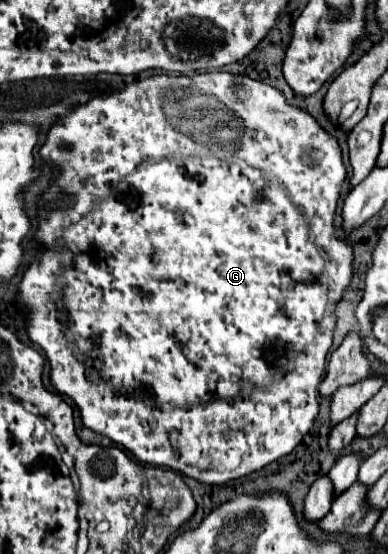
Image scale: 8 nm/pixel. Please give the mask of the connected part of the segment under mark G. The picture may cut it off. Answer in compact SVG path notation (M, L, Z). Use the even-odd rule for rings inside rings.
M225 71L193 73L189 77L159 73L129 83L109 95L97 95L95 99L89 99L85 105L73 105L65 117L55 119L55 123L47 131L47 139L39 155L51 167L59 167L55 177L49 181L49 187L45 189L41 201L43 203L63 201L67 197L67 207L59 207L53 211L45 209L45 205L39 207L37 211L39 227L35 233L37 253L29 261L21 283L17 285L17 303L21 305L19 311L25 319L25 331L29 339L35 345L39 345L47 355L51 385L77 405L83 425L123 445L141 463L169 467L209 485L225 485L227 481L259 471L265 465L273 463L275 459L291 453L307 435L307 431L313 427L313 421L319 415L319 385L325 375L325 357L331 347L331 335L327 331L321 333L321 321L327 311L327 279L329 279L331 319L335 319L335 307L353 279L353 255L355 255L353 243L335 225L339 193L347 177L347 169L343 165L343 155L337 139L331 133L327 133L311 113L307 113L301 107L289 105L279 89L263 81L251 79L247 75L235 75ZM59 247L63 251L69 251L71 255L71 267L61 271L60 268L65 267L60 264L61 259L57 252Z

